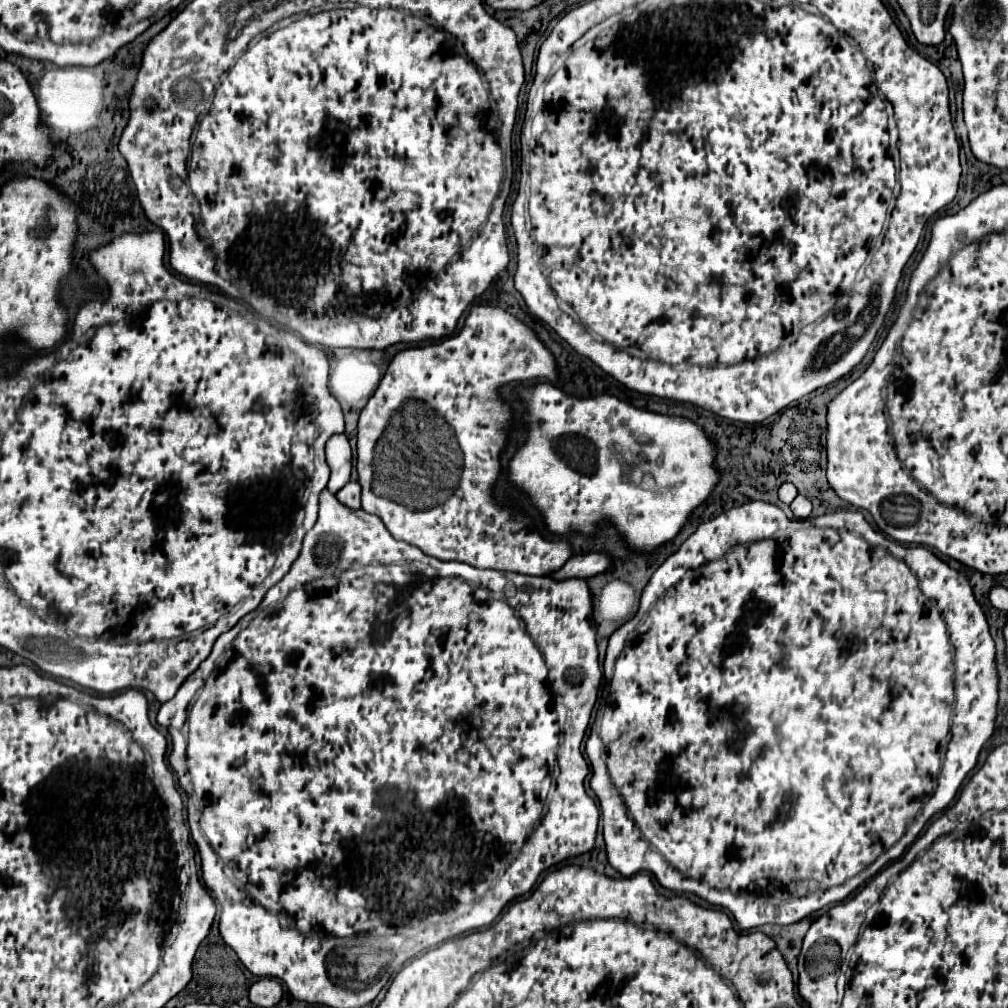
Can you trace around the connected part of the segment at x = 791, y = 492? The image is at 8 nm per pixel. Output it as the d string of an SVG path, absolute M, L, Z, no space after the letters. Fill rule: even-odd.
M789 482L781 484L781 488L779 488L779 500L781 500L781 502L791 504L795 496L797 496L797 488L795 488L793 484L789 484Z

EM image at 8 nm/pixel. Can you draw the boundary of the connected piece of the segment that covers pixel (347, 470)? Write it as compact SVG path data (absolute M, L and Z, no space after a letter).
M335 434L327 442L327 464L331 468L331 478L327 488L335 494L351 478L351 444L345 434Z

